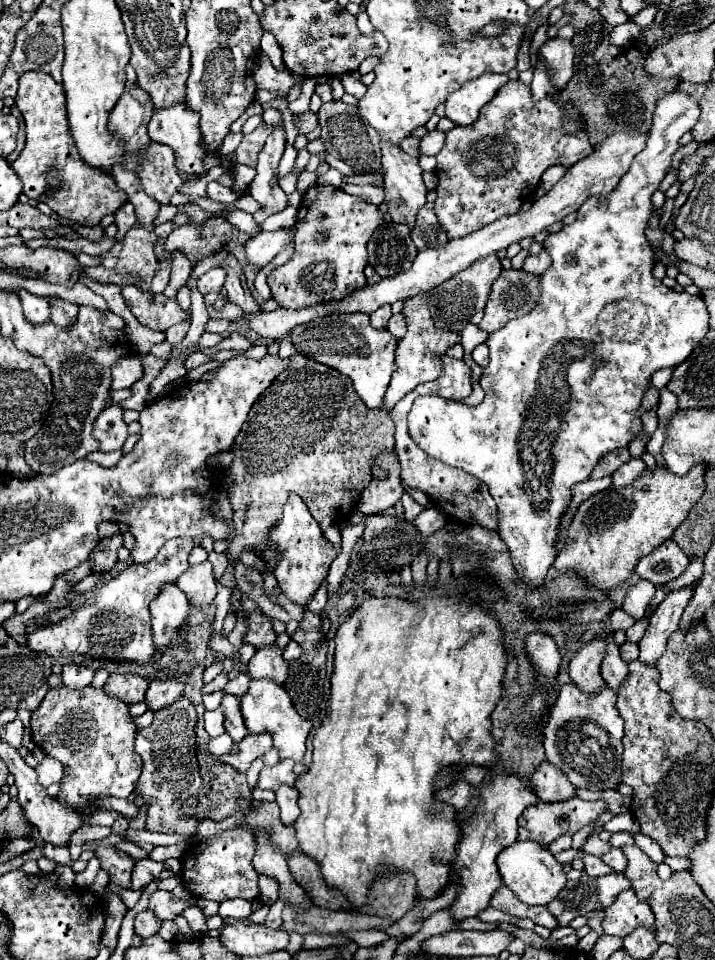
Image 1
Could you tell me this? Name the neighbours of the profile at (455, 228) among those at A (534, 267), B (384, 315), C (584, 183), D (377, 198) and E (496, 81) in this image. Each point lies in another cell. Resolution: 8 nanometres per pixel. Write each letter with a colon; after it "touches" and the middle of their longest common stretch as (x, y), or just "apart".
A: apart
B: apart
C: touches (485, 226)
D: apart
E: touches (483, 106)

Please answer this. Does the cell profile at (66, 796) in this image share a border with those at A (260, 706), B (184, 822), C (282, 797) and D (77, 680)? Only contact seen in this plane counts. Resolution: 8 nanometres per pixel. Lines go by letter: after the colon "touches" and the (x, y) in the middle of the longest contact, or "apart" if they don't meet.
A: apart
B: touches (141, 760)
C: apart
D: touches (74, 689)

